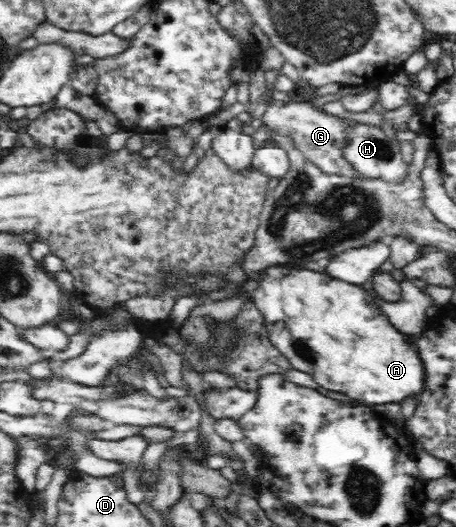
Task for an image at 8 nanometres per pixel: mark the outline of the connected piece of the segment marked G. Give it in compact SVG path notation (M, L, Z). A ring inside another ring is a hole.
M273 100L271 104L267 104L267 110L263 114L262 121L272 131L278 135L290 136L296 143L296 147L304 152L321 171L327 174L343 175L343 176L359 176L349 162L346 162L341 155L341 146L345 144L345 126L346 119L329 115L320 109L316 109L307 101L282 102Z

